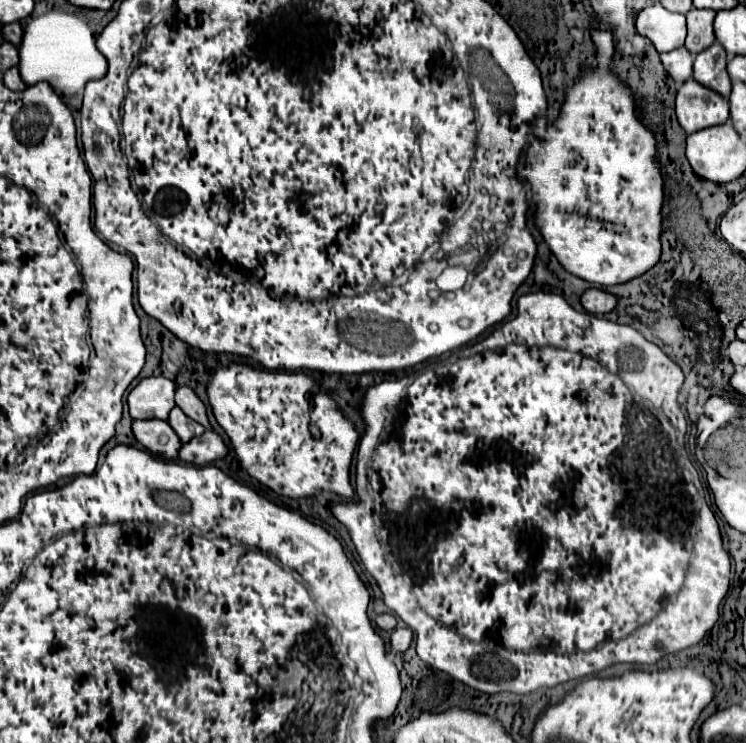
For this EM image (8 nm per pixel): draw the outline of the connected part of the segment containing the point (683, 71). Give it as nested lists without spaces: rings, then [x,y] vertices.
[[[677,48],[677,50],[671,50],[667,54],[661,54],[661,62],[663,62],[665,70],[669,72],[669,76],[677,84],[683,84],[685,80],[691,78],[693,56],[689,52],[685,52],[685,48]]]

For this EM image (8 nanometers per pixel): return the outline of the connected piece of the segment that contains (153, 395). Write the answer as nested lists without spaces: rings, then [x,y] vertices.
[[[163,376],[141,380],[127,396],[129,414],[135,420],[147,418],[167,420],[169,412],[175,406],[175,390],[177,384]]]

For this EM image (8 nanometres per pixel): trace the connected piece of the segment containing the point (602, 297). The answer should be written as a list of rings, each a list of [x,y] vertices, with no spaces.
[[[589,288],[581,296],[583,308],[591,314],[607,314],[617,306],[617,302],[619,302],[617,296],[605,292],[605,290],[599,290],[599,288]]]

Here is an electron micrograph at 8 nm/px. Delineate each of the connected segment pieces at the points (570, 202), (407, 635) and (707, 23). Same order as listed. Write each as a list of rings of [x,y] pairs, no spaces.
[[[591,30],[591,36],[597,46],[597,68],[583,74],[567,92],[555,128],[531,146],[523,176],[531,182],[537,198],[537,226],[563,268],[587,282],[611,286],[641,276],[659,260],[663,178],[657,164],[655,136],[637,120],[631,90],[613,76],[611,32]]]
[[[395,628],[391,632],[391,646],[395,652],[405,652],[411,644],[411,638],[413,638],[413,632],[409,628]]]
[[[693,8],[687,14],[687,40],[685,40],[685,48],[691,54],[699,54],[705,48],[709,48],[715,42],[715,34],[713,34],[713,20],[715,20],[715,12],[713,10],[697,10]]]

